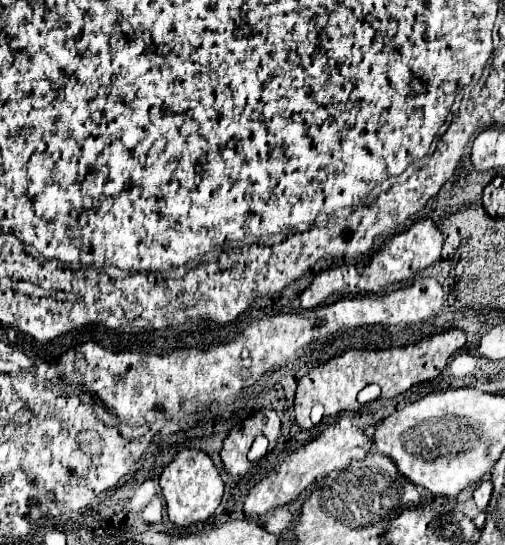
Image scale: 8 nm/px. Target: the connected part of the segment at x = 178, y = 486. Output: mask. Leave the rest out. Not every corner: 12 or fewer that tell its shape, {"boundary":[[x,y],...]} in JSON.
{"boundary":[[183,450],[161,474],[169,522],[205,522],[223,480],[205,452]]}

